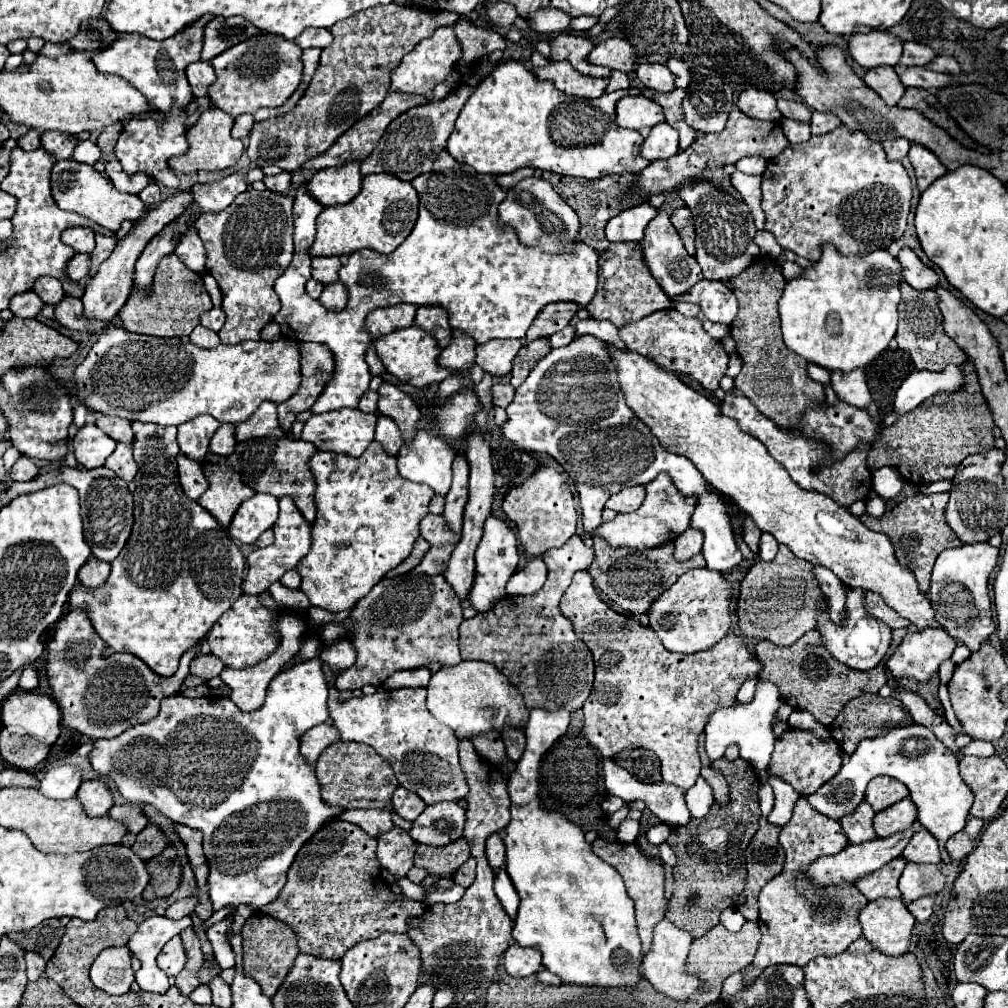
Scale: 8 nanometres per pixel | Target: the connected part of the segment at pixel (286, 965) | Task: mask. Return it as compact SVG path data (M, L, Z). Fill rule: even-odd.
M259 912L245 920L241 936L243 936L243 970L249 978L257 980L263 994L271 998L281 986L285 974L289 972L295 956L299 954L295 932L291 932L281 920Z

